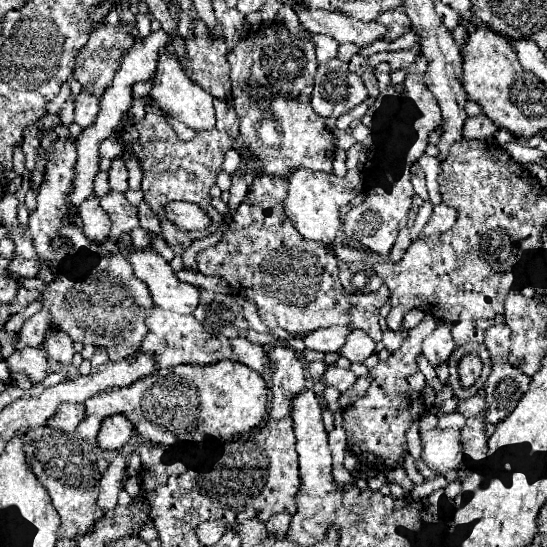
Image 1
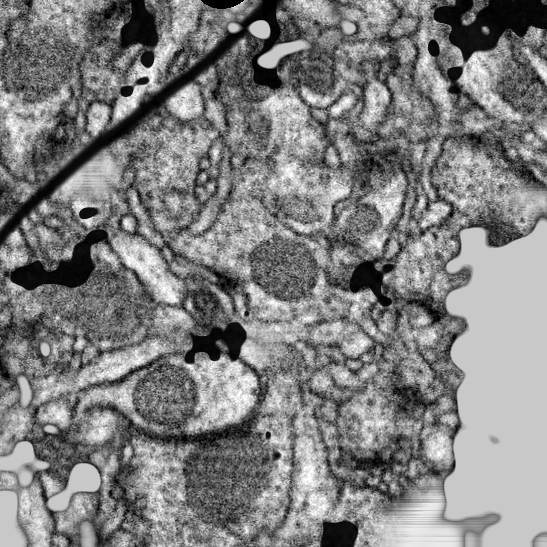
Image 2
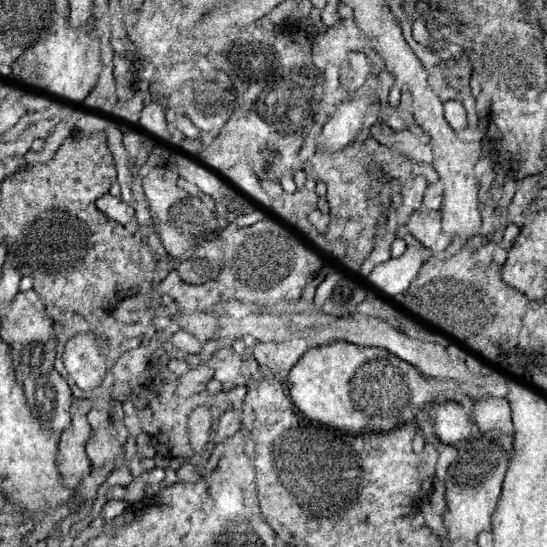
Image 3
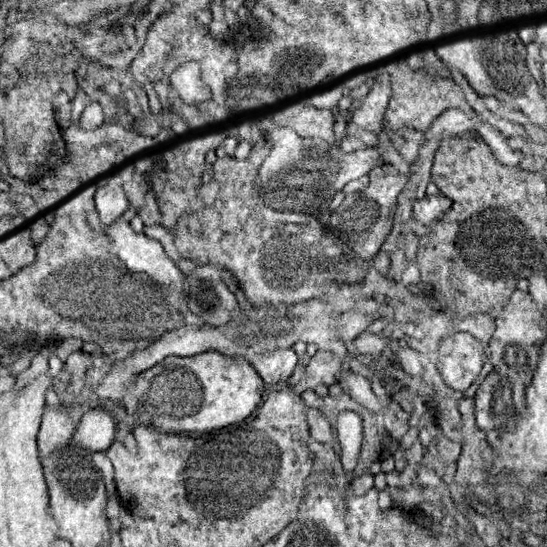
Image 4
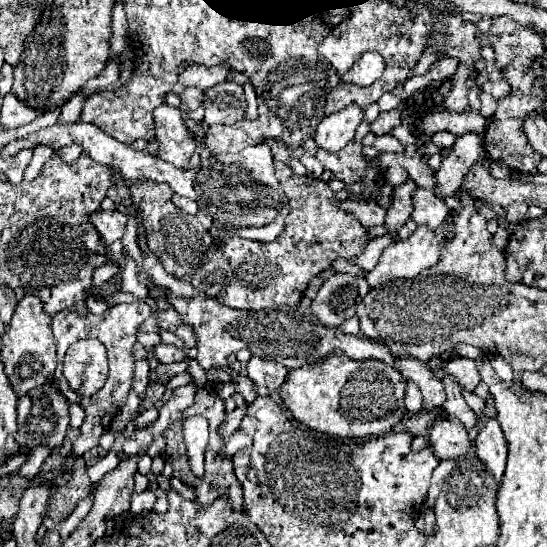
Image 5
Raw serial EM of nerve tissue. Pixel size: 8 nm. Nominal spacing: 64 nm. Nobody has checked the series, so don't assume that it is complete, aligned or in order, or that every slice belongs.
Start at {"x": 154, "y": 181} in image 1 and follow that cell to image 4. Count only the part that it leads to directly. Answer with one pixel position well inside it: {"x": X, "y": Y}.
{"x": 177, "y": 167}

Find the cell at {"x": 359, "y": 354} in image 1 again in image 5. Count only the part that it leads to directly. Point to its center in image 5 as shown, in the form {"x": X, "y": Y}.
{"x": 166, "y": 354}

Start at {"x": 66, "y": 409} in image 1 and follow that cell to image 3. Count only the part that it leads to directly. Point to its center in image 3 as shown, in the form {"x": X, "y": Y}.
{"x": 492, "y": 414}

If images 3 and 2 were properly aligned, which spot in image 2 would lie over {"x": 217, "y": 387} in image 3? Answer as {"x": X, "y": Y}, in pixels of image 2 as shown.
{"x": 330, "y": 393}

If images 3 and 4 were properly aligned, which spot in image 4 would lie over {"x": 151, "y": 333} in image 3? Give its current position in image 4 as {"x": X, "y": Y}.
{"x": 396, "y": 333}

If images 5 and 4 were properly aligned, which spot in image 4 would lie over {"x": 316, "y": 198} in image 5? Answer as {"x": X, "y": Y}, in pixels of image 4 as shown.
{"x": 223, "y": 183}

